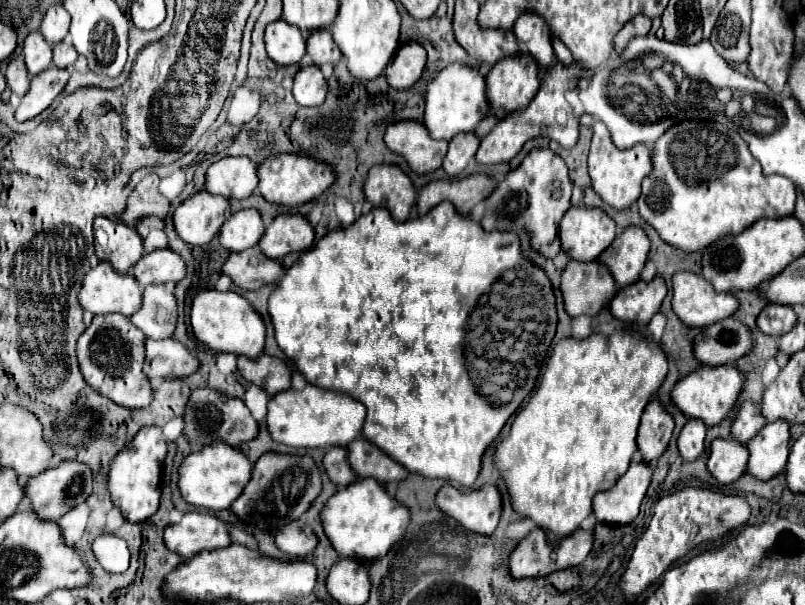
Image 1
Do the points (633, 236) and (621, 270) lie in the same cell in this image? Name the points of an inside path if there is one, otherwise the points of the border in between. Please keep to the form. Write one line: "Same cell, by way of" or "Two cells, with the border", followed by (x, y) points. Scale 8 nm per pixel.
Same cell, by way of (623, 252)

